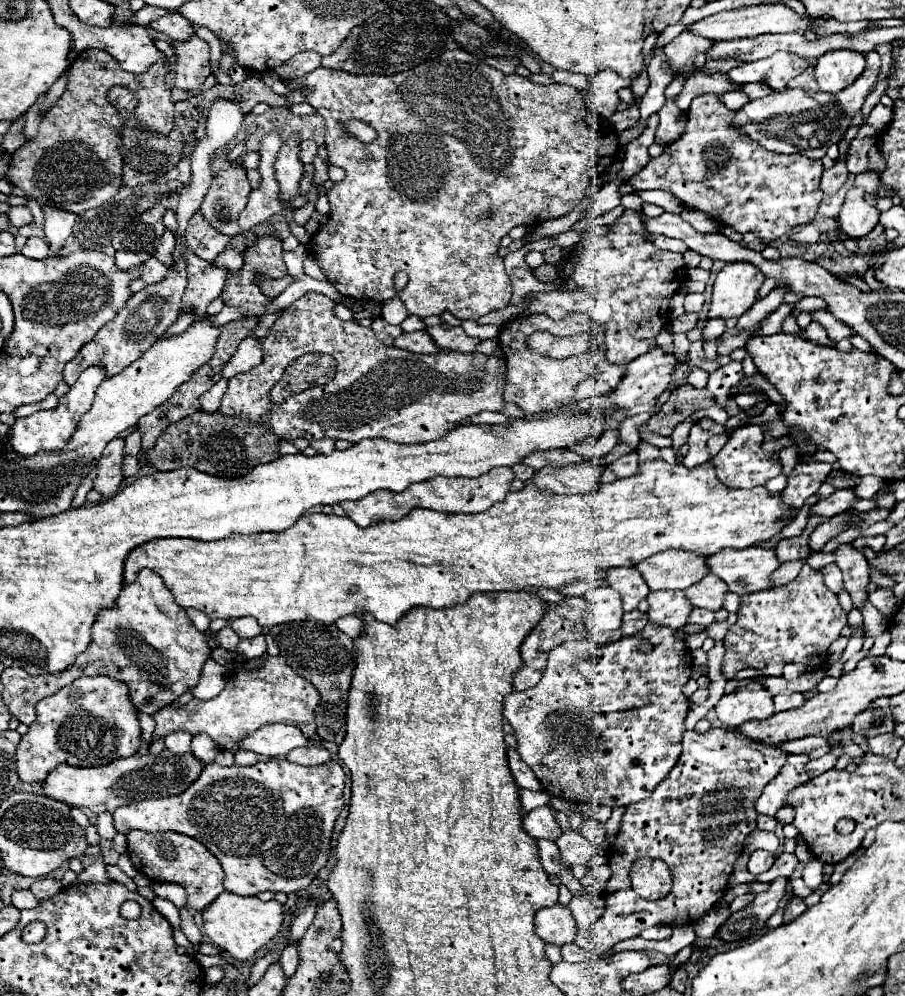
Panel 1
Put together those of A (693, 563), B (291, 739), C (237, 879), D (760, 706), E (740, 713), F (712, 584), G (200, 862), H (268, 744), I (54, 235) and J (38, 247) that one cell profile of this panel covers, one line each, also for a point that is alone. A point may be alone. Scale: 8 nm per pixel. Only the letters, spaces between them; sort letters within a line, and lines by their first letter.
A
B H
C
D E
F
G
I
J

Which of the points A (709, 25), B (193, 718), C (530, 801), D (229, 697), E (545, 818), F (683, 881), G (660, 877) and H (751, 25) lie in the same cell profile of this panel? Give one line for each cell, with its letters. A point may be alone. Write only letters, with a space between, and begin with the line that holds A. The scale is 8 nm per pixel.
A H
B D
C
E
F
G

